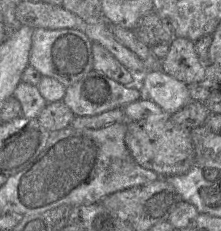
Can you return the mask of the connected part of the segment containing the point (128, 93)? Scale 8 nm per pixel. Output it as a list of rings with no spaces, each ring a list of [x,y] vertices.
[[[92,70],[82,79],[66,87],[62,102],[75,117],[95,116],[141,99],[138,84],[124,86],[103,73]]]

